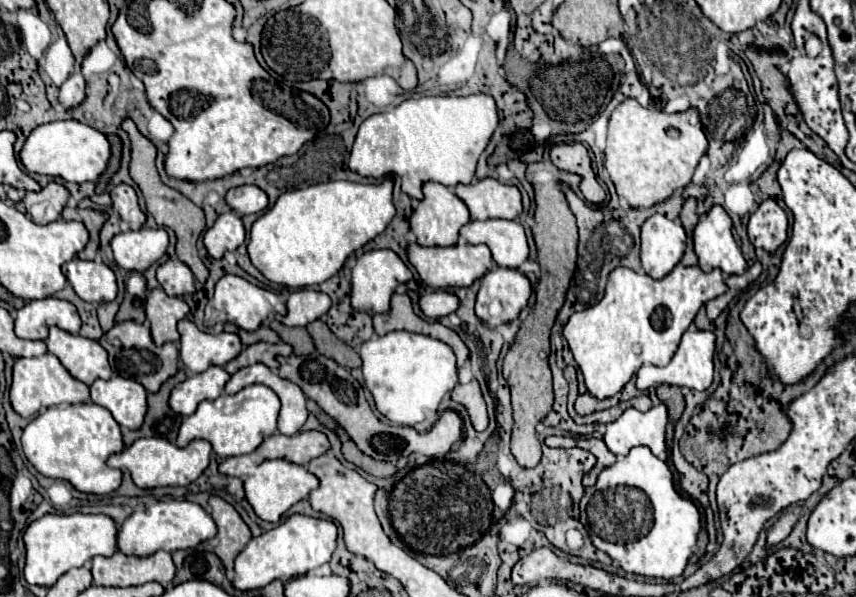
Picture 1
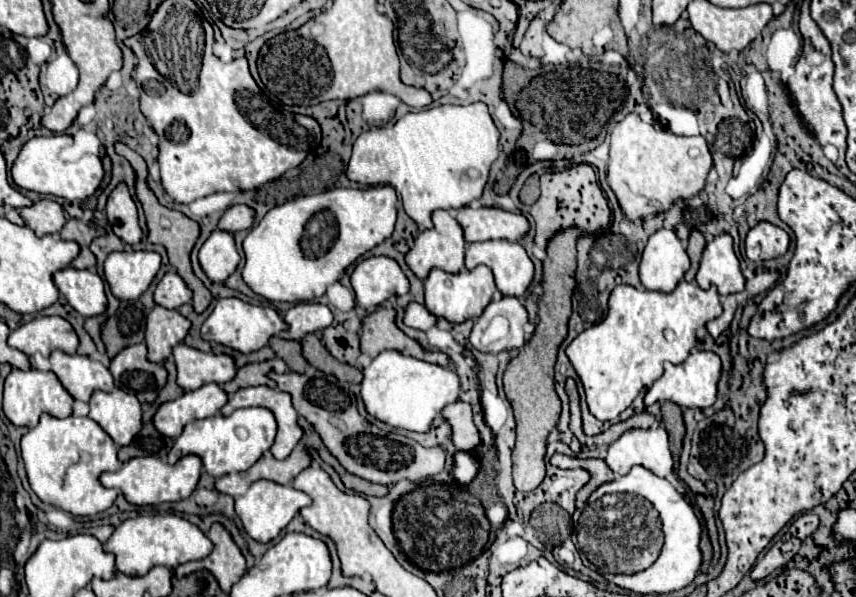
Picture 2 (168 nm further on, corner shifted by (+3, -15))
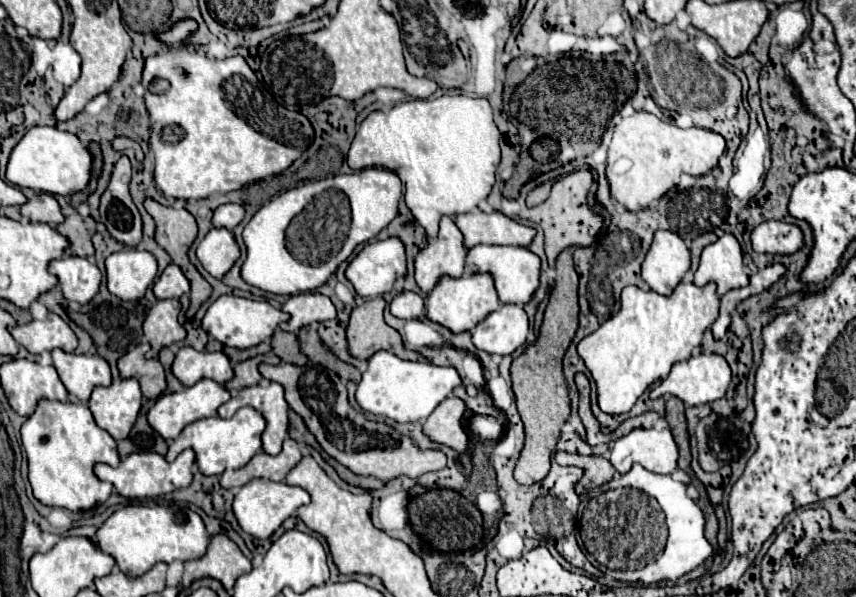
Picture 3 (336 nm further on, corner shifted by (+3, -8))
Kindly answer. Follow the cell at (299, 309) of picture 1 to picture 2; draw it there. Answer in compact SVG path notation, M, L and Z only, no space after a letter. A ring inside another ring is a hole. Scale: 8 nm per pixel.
M302 302L286 312L284 322L288 324L288 330L280 336L286 340L302 340L306 334L328 328L332 324L332 312L324 304Z

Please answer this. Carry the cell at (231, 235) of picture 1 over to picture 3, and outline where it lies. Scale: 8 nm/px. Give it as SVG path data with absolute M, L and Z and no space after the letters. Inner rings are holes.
M212 227L196 249L202 267L216 279L222 279L240 257L234 235L228 229Z

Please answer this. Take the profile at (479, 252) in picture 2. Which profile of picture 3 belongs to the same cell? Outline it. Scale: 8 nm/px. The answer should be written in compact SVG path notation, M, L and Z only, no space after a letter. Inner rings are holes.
M474 245L466 257L466 275L472 273L492 273L496 291L502 303L518 303L524 305L530 301L532 293L538 287L540 275L540 259L528 247L518 245Z

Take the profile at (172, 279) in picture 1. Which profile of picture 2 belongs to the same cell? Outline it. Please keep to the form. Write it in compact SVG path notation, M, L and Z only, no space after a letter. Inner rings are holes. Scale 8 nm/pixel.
M174 270L164 274L164 278L158 282L154 290L154 302L164 308L180 308L190 300L192 300L192 290Z

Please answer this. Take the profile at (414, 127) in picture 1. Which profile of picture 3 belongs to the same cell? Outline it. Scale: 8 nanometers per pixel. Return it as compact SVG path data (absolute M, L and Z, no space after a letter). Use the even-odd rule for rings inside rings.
M438 97L434 101L406 101L396 105L388 113L376 111L370 113L348 153L348 165L354 171L368 167L382 167L394 171L406 187L406 205L416 217L416 221L426 229L428 239L434 239L438 233L438 221L442 215L460 215L478 207L482 199L488 197L494 185L494 173L500 163L500 131L492 119L490 103L482 97Z

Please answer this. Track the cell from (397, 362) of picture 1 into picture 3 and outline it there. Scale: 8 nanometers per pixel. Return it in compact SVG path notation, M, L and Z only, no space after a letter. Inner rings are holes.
M378 351L368 359L368 367L356 389L356 401L364 411L398 423L426 421L436 405L450 397L458 385L462 385L462 379L454 367L438 367L428 361L404 361L390 351Z

